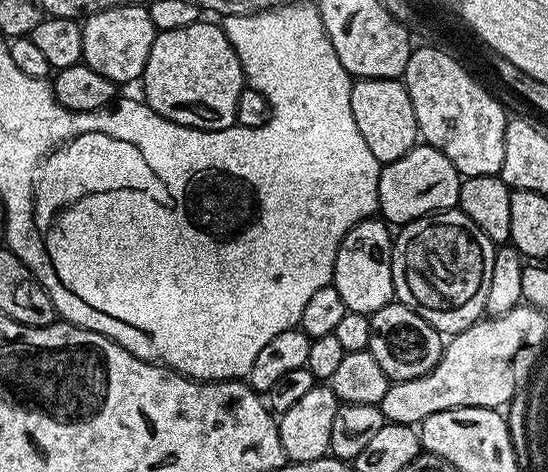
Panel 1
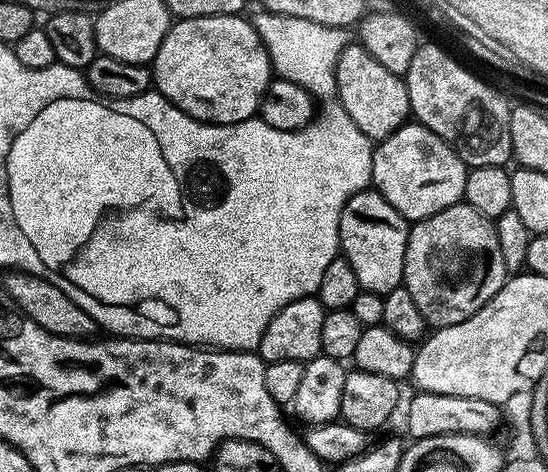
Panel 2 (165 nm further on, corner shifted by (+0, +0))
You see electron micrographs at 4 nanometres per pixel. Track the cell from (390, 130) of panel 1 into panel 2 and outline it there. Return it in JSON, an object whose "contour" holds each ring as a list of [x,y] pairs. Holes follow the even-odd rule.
{"contour":[[[359,42],[345,43],[344,49],[338,54],[336,98],[346,110],[346,114],[350,114],[350,122],[354,122],[354,126],[358,126],[358,130],[362,130],[362,134],[366,134],[373,142],[384,140],[410,120],[412,110],[410,94],[406,90],[403,79],[397,73],[386,70],[386,66],[382,66],[382,62],[378,62],[378,58],[374,58],[374,54],[370,54]]]}

